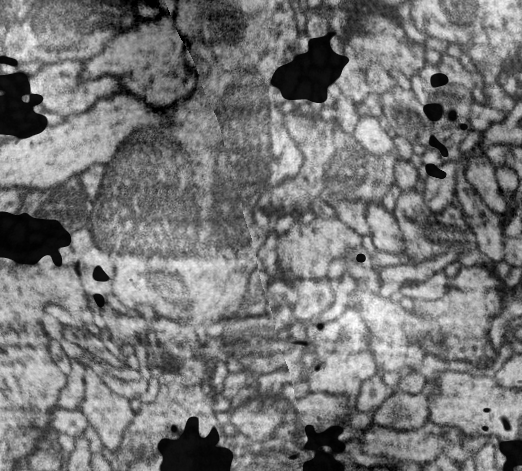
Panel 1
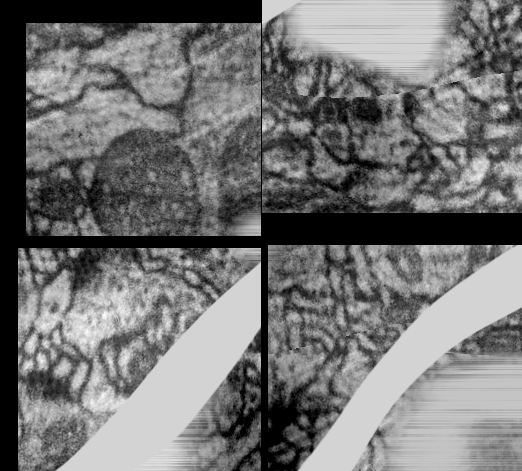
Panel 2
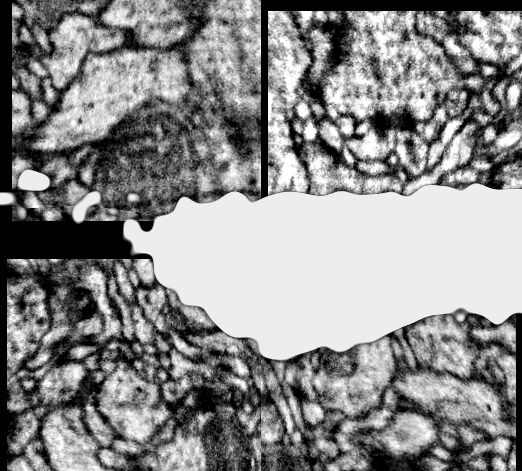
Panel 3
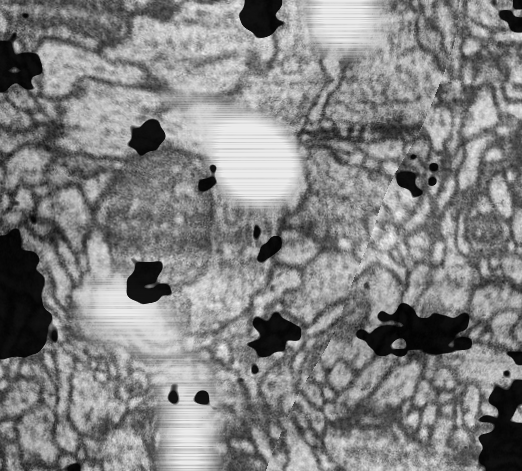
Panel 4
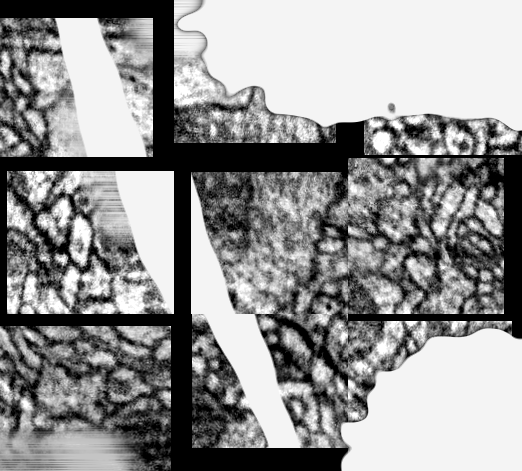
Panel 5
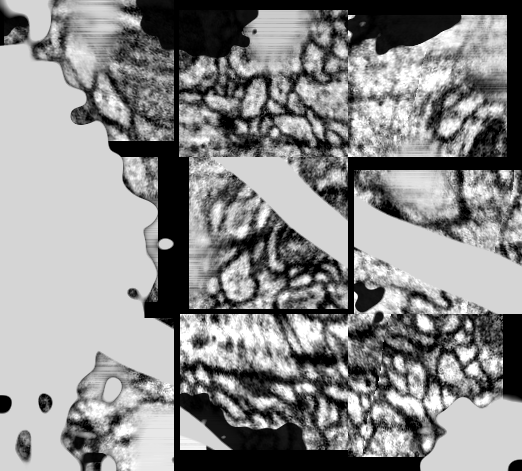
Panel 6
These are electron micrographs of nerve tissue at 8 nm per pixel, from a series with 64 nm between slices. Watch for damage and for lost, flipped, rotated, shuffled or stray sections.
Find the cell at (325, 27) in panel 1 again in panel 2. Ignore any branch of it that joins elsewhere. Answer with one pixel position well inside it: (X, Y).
(44, 258)

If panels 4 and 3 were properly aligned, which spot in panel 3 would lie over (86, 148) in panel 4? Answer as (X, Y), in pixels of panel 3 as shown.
(85, 137)

